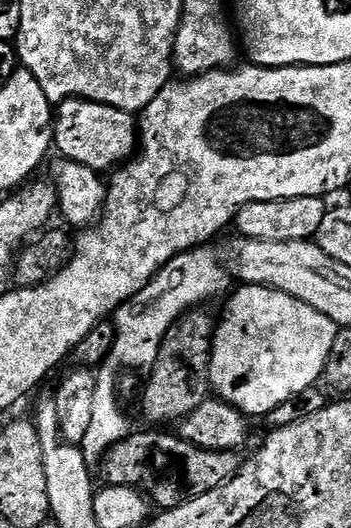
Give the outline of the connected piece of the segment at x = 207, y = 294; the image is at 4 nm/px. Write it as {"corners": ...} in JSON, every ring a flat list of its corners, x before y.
{"corners":[[196,248,178,254,164,270,160,270,148,282,147,287,115,311,115,343,111,355,98,367,93,388,93,417,85,431,85,440,81,443,83,455,89,464,102,463,109,448,113,448,132,433,133,426,119,403,119,373,123,366,127,370,150,371,161,352,161,344,175,326,175,321,188,310,207,304,203,302,217,297,226,288,229,271,220,255,218,258,213,251,207,249,211,248]]}

